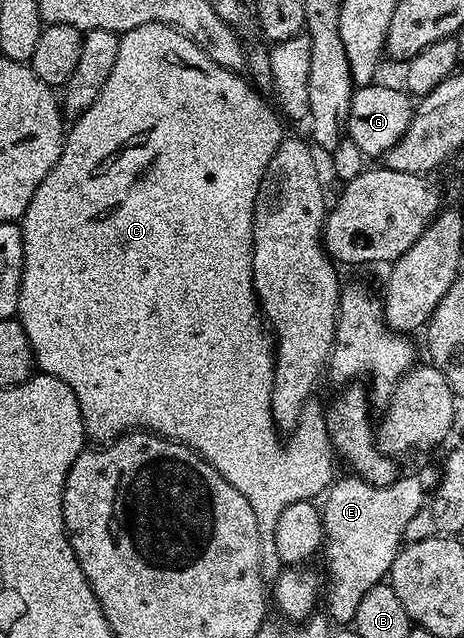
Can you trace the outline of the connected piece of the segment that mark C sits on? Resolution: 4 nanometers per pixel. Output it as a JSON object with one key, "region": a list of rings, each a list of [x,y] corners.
{"region":[[[143,24],[120,36],[118,58],[114,61],[114,70],[110,70],[110,78],[106,78],[98,98],[94,98],[94,106],[90,106],[90,110],[86,110],[71,121],[64,138],[64,149],[58,158],[58,162],[54,162],[50,174],[46,174],[46,178],[42,178],[38,190],[34,190],[34,198],[30,198],[30,206],[26,206],[24,215],[18,221],[22,230],[24,269],[22,270],[22,294],[18,294],[16,316],[20,321],[22,330],[26,330],[26,338],[32,347],[32,359],[35,367],[43,375],[57,376],[62,382],[66,382],[66,386],[70,386],[74,390],[82,410],[87,439],[92,442],[111,442],[117,436],[127,433],[129,430],[143,430],[145,432],[154,432],[156,435],[163,436],[169,440],[177,440],[178,443],[184,444],[187,448],[194,449],[205,462],[210,466],[214,466],[214,470],[218,470],[218,474],[222,474],[222,478],[226,478],[226,482],[230,482],[230,486],[234,486],[234,490],[238,490],[238,494],[242,494],[242,498],[246,498],[246,502],[250,502],[250,510],[254,510],[254,518],[258,518],[260,566],[264,570],[265,577],[275,578],[282,571],[278,550],[274,546],[274,526],[278,526],[278,517],[282,514],[282,510],[286,510],[286,506],[290,506],[293,502],[302,502],[303,500],[315,501],[317,499],[316,496],[320,498],[325,495],[329,485],[334,480],[334,474],[332,474],[334,449],[332,439],[328,433],[326,408],[325,405],[319,404],[319,399],[313,398],[304,403],[304,413],[300,415],[300,421],[296,423],[295,428],[292,429],[290,435],[285,439],[289,440],[285,442],[284,448],[280,445],[281,433],[272,420],[272,387],[274,386],[276,353],[274,351],[273,337],[266,331],[266,320],[260,311],[256,285],[252,279],[252,227],[254,226],[254,202],[258,198],[258,186],[266,174],[266,166],[270,166],[270,158],[274,158],[281,140],[285,139],[286,132],[284,132],[283,126],[280,125],[281,117],[278,115],[277,109],[271,103],[268,105],[250,85],[244,84],[244,78],[243,75],[232,72],[229,68],[223,68],[218,62],[211,60],[191,38],[176,31],[171,24]]]}

